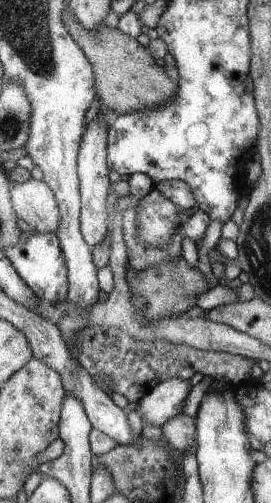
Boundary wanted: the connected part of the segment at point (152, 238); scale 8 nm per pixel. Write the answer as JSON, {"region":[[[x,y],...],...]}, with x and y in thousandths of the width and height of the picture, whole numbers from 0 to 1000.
{"region":[[[565,380],[520,394],[506,417],[506,473],[528,489],[609,489],[653,461],[679,417],[590,382]]]}

